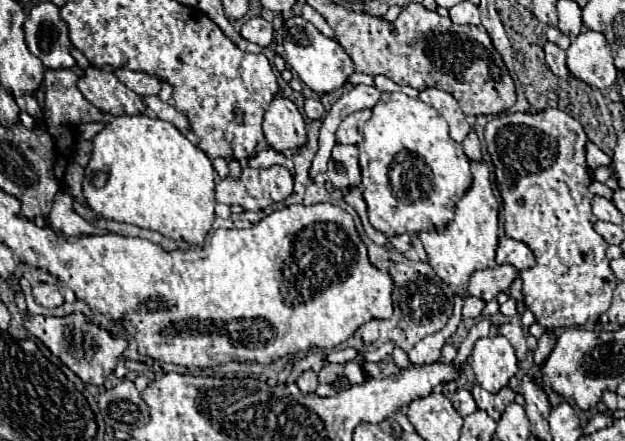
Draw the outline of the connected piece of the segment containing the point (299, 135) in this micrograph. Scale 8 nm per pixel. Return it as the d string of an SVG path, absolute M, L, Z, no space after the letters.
M282 92L274 96L264 114L264 136L268 144L282 152L288 148L298 148L306 142L306 124L296 104Z

